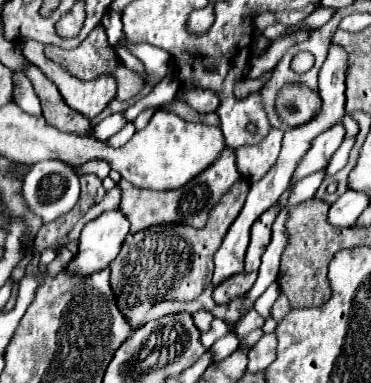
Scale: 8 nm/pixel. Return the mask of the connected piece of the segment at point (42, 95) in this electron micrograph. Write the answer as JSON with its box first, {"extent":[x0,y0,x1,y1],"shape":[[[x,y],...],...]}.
{"extent":[26,66,92,136],"shape":[[[28,66],[26,76],[30,78],[40,102],[42,102],[42,112],[44,112],[44,120],[64,132],[72,132],[72,134],[84,134],[84,136],[92,136],[92,124],[86,116],[80,116],[80,112],[72,110],[60,96],[58,88],[40,72],[38,66]]]}

